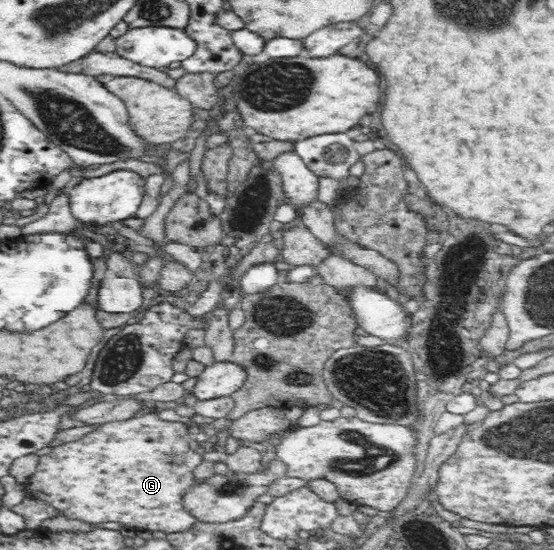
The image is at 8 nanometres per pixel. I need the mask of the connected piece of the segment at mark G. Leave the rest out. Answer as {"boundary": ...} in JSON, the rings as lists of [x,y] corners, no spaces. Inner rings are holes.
{"boundary":[[[153,411],[100,425],[80,440],[56,446],[50,454],[40,456],[35,474],[24,483],[26,497],[42,500],[65,517],[88,524],[119,522],[133,530],[160,530],[166,534],[185,531],[198,520],[184,509],[183,498],[194,484],[194,470],[205,458],[184,440],[184,428],[179,422],[166,422]]]}

